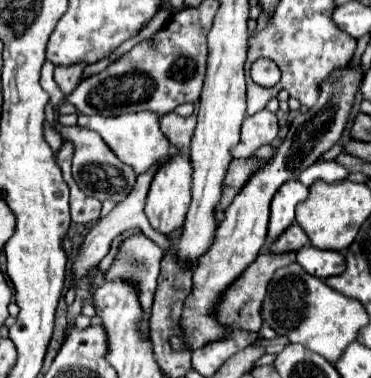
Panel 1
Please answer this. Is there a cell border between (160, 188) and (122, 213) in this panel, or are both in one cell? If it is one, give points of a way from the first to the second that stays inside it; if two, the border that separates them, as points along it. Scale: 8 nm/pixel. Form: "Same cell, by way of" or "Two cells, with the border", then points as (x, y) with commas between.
Two cells, with the border (160, 163), (158, 171), (155, 172), (154, 180), (151, 182), (144, 211), (151, 223), (152, 229), (159, 231), (162, 235), (166, 235)

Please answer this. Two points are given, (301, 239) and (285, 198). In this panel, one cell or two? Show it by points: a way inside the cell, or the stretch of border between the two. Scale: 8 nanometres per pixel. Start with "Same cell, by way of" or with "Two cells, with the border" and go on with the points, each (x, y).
Two cells, with the border (267, 244), (279, 239), (283, 232), (296, 221)

